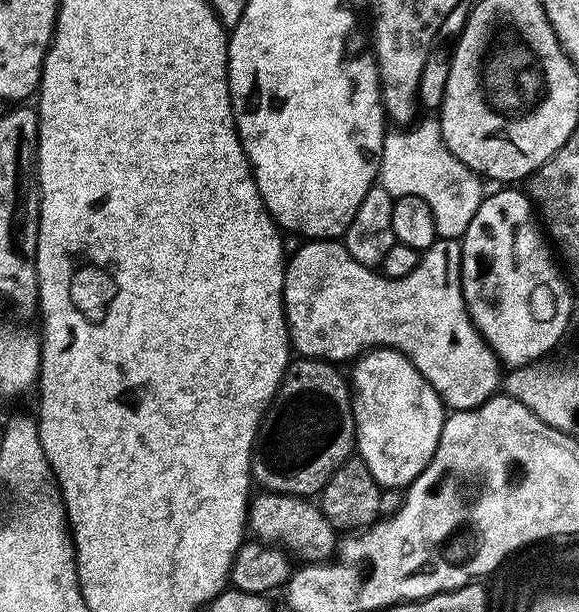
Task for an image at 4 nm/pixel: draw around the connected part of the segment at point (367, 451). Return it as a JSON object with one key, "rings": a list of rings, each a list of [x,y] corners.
{"rings":[[[372,349],[357,358],[352,368],[354,374],[349,374],[348,384],[352,390],[357,456],[368,467],[368,471],[372,471],[379,485],[388,489],[402,489],[413,483],[424,467],[428,467],[440,443],[440,431],[448,416],[447,410],[438,398],[438,392],[427,383],[424,375],[420,375],[412,362],[395,349]]]}

